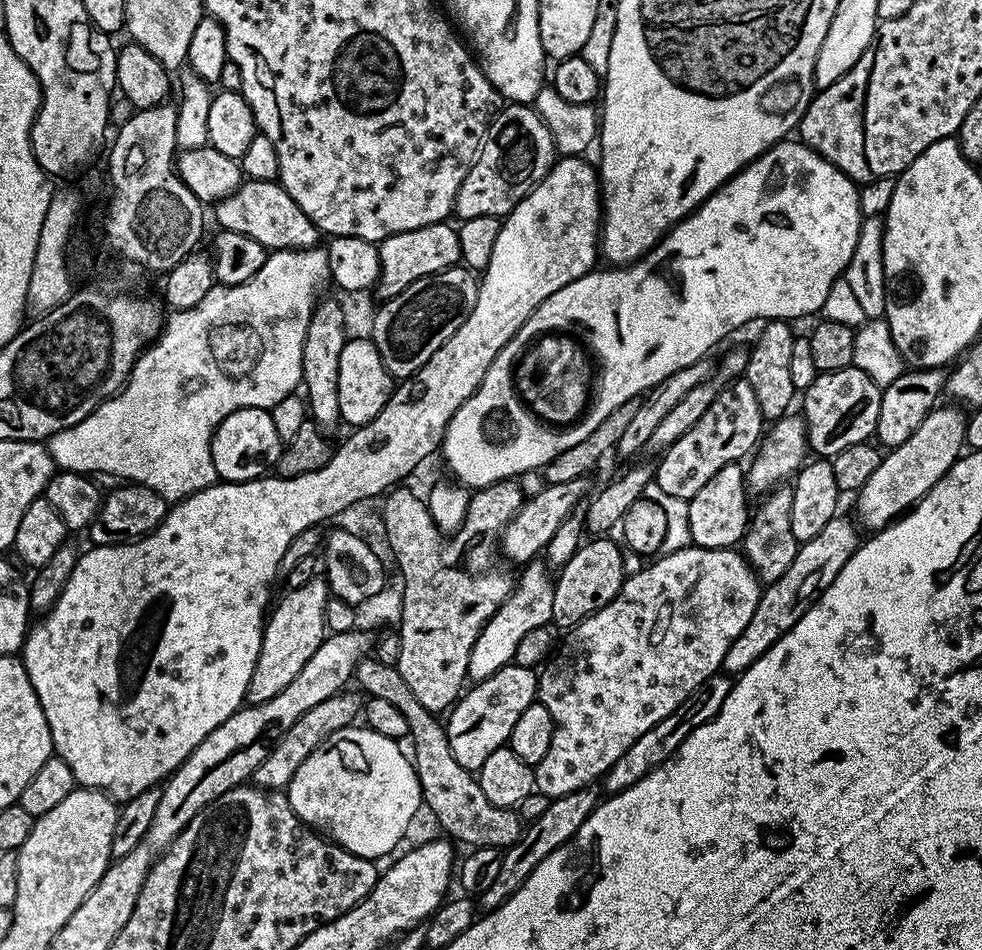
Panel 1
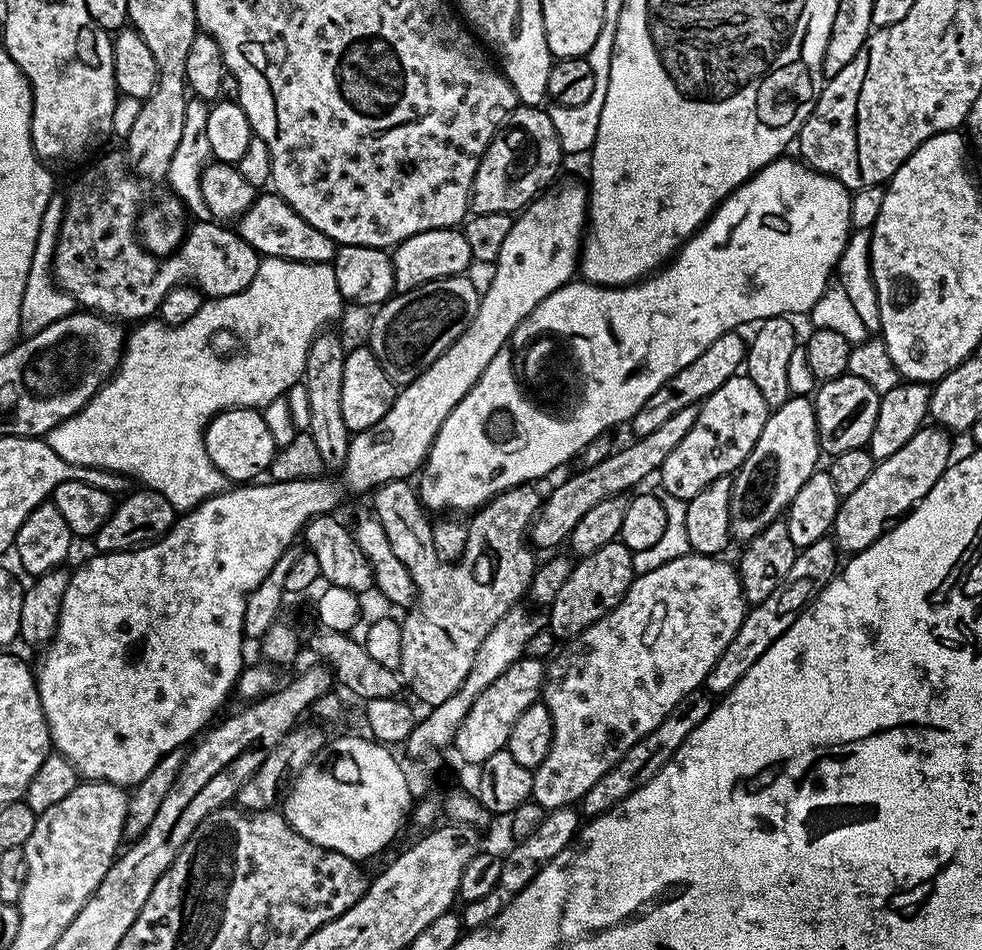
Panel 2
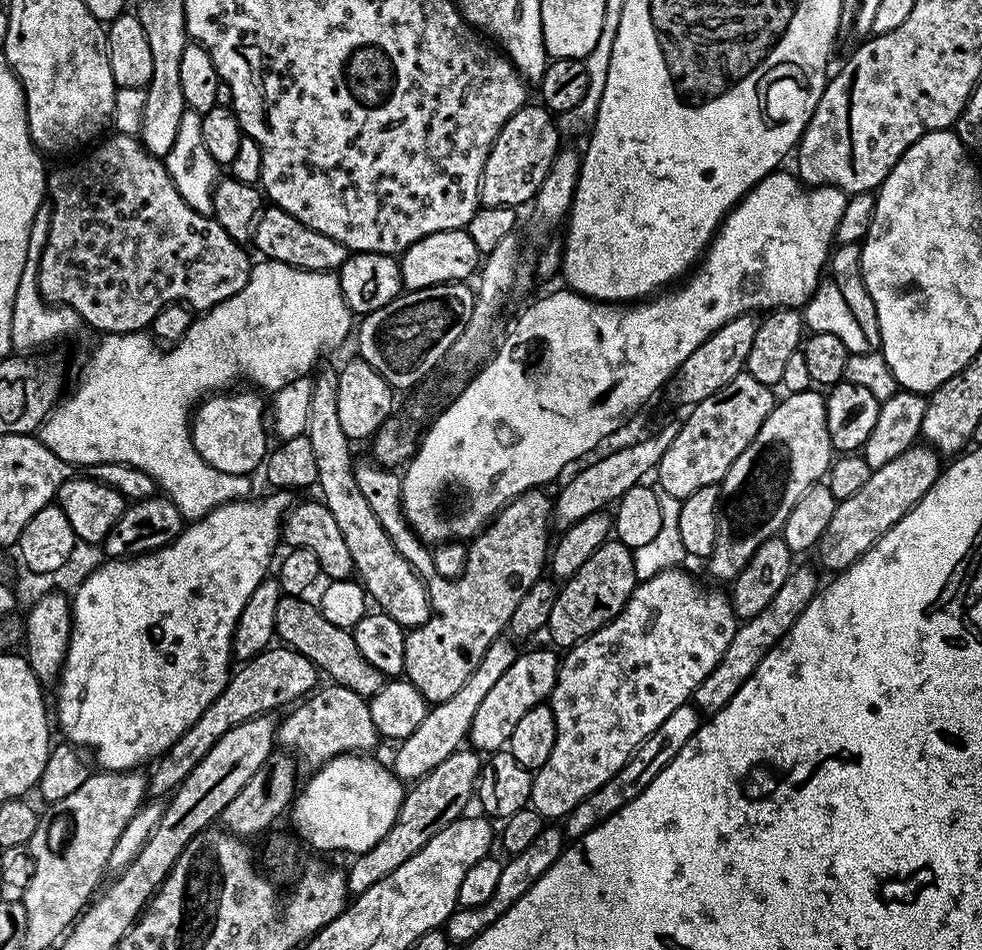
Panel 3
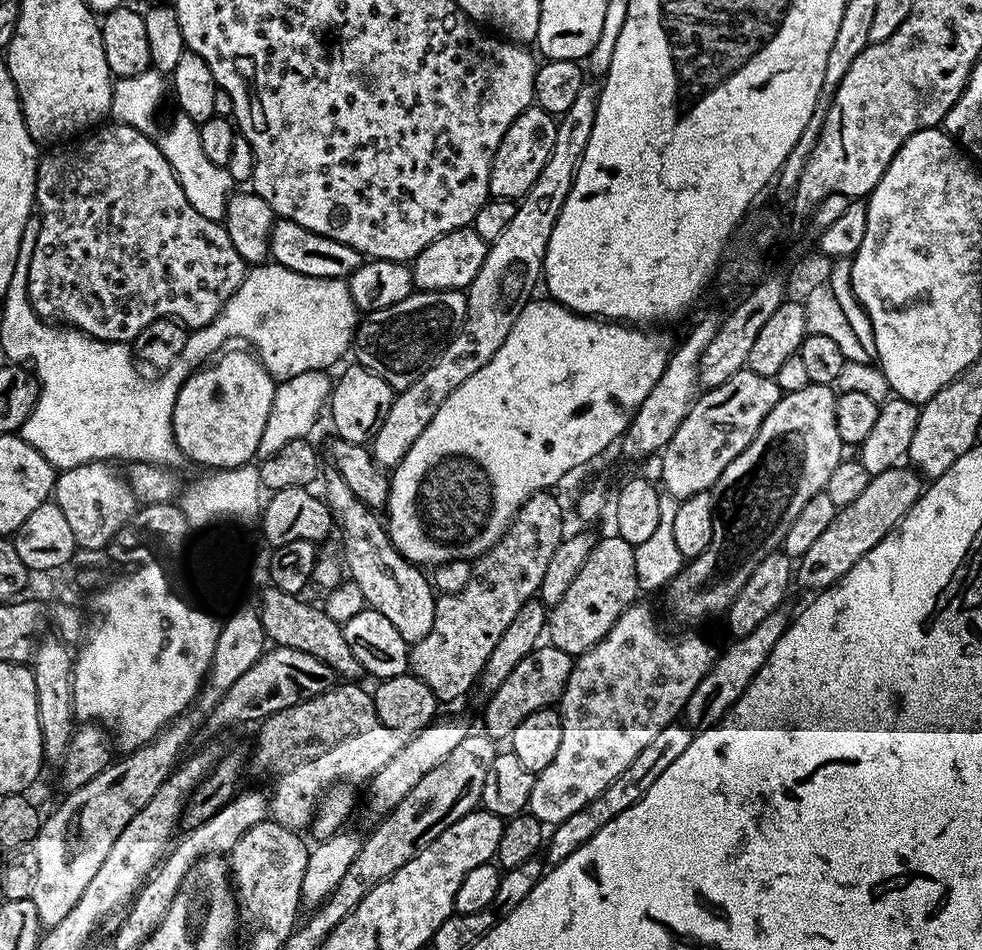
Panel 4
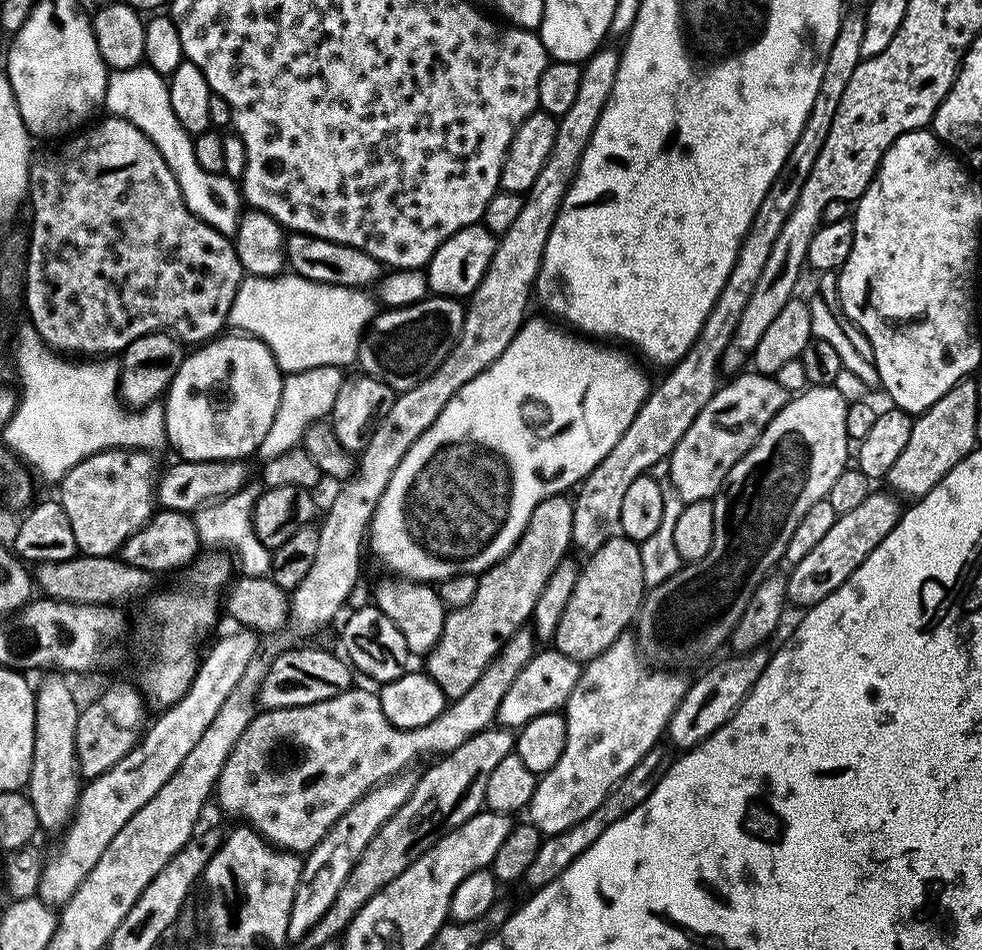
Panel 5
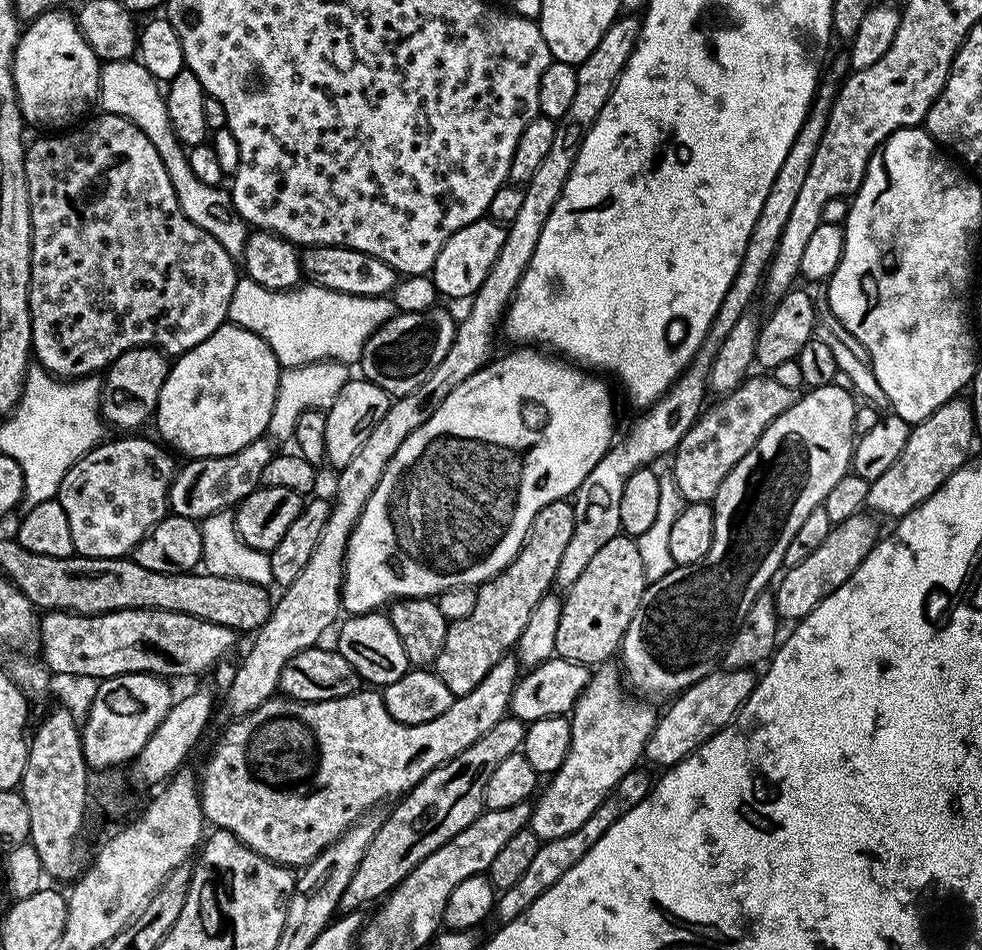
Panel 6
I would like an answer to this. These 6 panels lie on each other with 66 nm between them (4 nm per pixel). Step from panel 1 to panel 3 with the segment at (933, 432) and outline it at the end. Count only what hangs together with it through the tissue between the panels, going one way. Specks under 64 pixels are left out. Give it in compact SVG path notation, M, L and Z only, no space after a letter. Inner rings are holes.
M931 446L920 447L907 448L905 452L898 454L898 458L894 458L894 462L886 462L886 466L875 469L870 482L866 482L866 486L862 486L862 490L858 490L858 494L837 503L834 518L830 518L830 526L826 526L818 545L820 560L829 568L829 573L843 572L862 554L866 554L866 550L870 550L870 546L874 546L878 542L878 538L886 535L924 497L926 490L930 490L930 486L934 486L934 482L942 471L941 457Z

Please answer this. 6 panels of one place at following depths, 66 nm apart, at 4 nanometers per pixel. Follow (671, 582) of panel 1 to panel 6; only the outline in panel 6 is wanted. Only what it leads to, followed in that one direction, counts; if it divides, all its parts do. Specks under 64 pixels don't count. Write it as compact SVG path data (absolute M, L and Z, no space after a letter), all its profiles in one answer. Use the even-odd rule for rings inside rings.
M605 662L589 675L588 684L570 713L570 750L566 754L566 762L562 762L557 772L551 773L549 780L552 781L545 786L544 793L542 788L532 804L530 827L534 834L538 834L540 841L562 838L573 830L578 830L578 826L582 826L582 822L586 822L586 818L590 818L590 814L594 814L594 810L602 806L602 802L608 797L610 790L614 790L618 781L639 765L636 763L640 756L642 760L645 755L648 739L652 737L658 719L657 709L652 709L648 704L651 703L629 695L621 669L615 663Z

